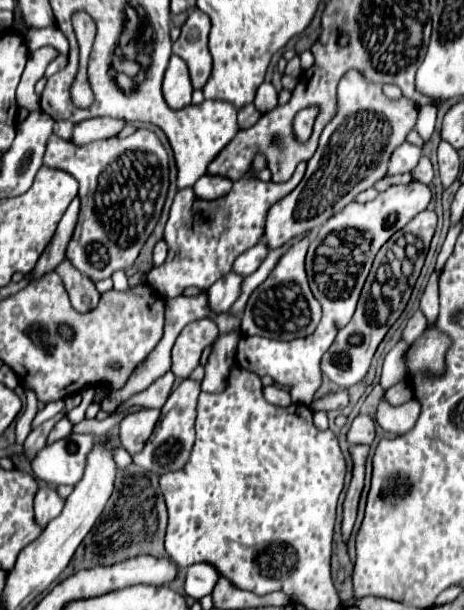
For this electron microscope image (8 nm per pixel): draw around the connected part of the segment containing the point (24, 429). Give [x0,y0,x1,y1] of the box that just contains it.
[17,391,37,443]

